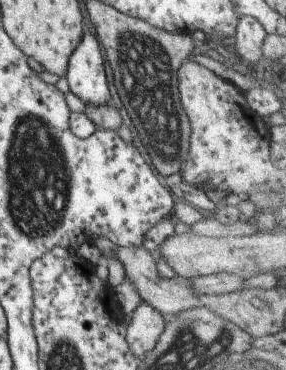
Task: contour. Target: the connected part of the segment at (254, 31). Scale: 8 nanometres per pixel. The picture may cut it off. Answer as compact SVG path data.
M253 16L240 17L235 32L236 51L247 64L255 66L257 62L265 61L262 55L267 32L263 25Z

